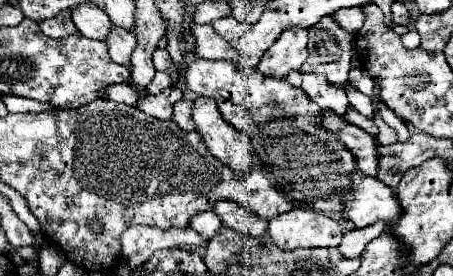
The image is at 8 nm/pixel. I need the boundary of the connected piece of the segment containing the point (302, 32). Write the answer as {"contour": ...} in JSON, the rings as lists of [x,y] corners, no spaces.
{"contour":[[[286,28],[280,38],[266,50],[258,72],[270,78],[286,78],[290,70],[300,70],[308,58],[308,28]]]}

